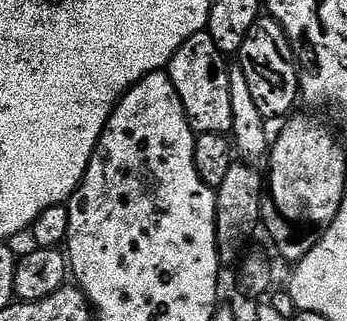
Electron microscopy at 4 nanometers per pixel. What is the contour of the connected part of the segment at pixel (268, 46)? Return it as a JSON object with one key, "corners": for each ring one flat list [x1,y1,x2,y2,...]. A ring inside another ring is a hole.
{"corners":[[260,18,253,30,249,30,237,53,237,66,245,74,245,82,249,82,249,91,253,93,253,102,257,102,257,110,261,110,263,117,292,115,291,107,301,100,299,69,289,38,276,20]]}

